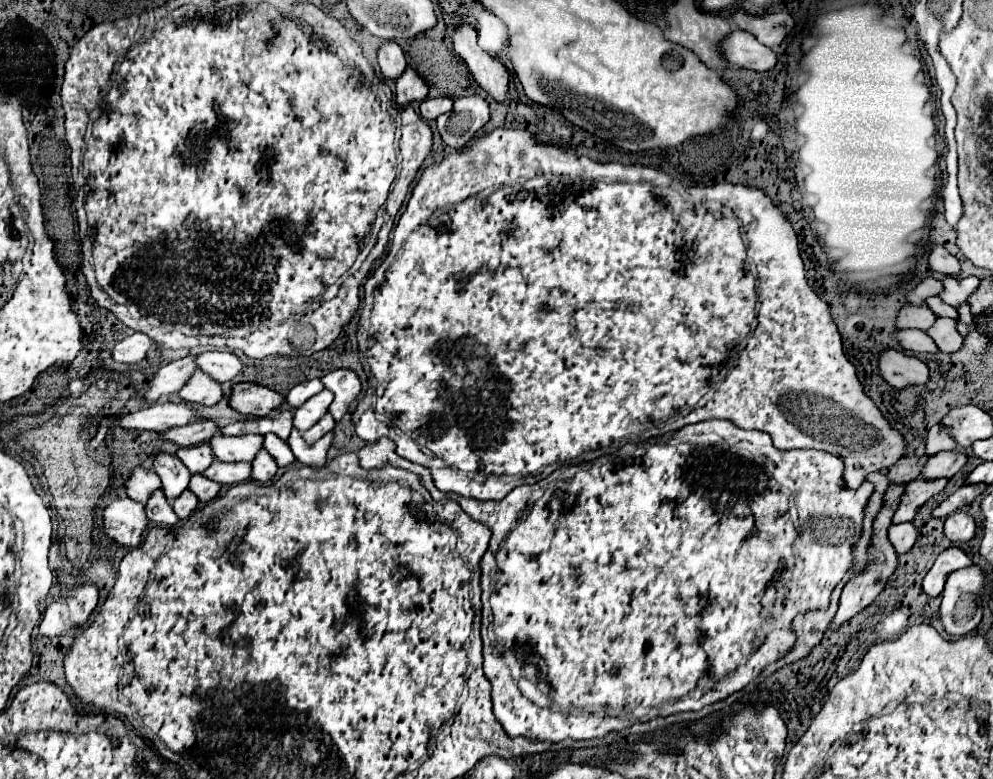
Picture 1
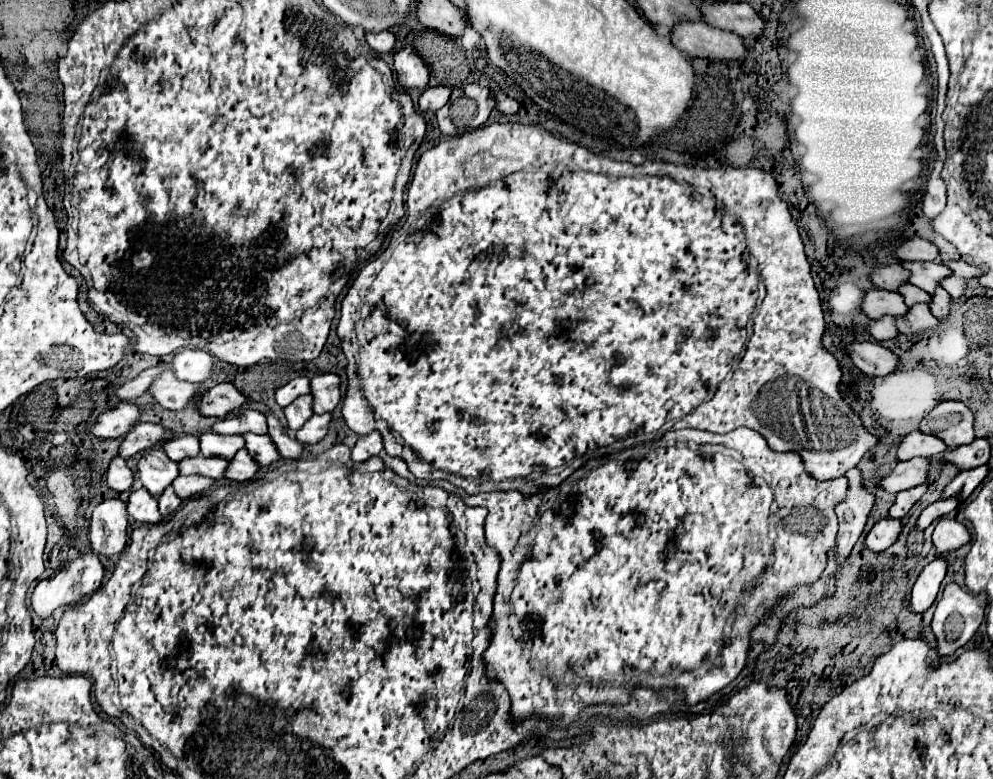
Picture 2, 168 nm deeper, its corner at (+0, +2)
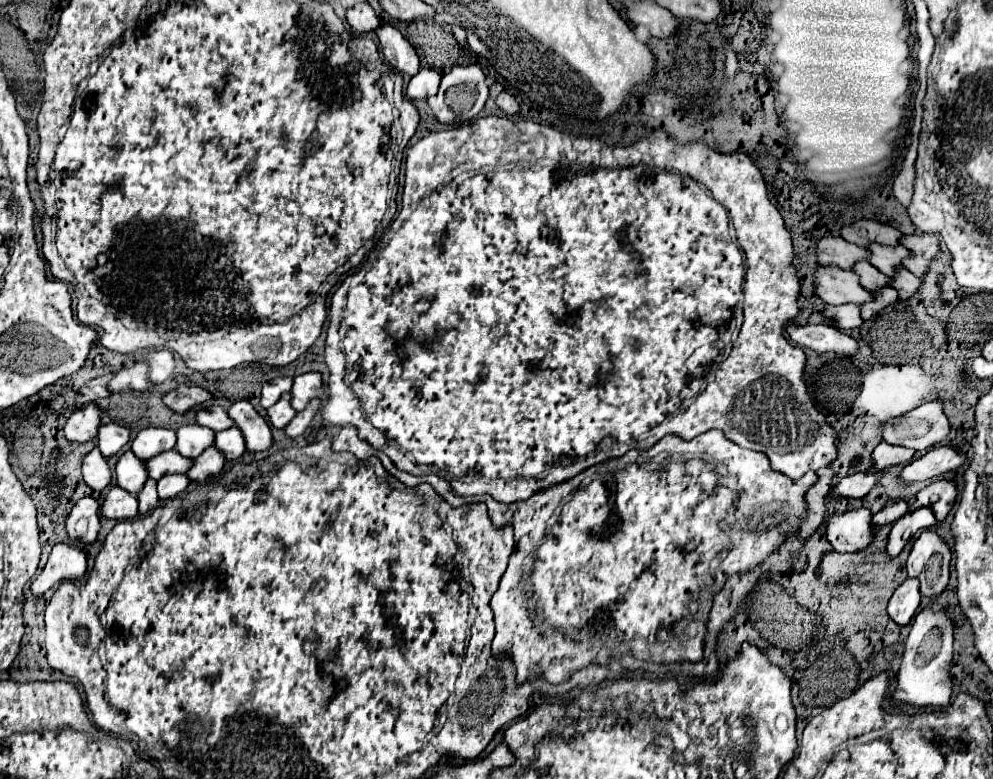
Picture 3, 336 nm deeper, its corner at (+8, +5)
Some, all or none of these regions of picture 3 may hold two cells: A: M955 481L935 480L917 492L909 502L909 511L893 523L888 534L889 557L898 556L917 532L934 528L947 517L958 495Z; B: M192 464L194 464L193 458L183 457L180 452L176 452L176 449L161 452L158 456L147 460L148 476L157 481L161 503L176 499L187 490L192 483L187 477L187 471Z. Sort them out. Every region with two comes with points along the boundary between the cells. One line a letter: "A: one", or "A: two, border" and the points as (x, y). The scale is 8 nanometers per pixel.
A: two, border (909, 511), (927, 506), (934, 513), (938, 521)
B: two, border (186, 473), (166, 474), (157, 481)

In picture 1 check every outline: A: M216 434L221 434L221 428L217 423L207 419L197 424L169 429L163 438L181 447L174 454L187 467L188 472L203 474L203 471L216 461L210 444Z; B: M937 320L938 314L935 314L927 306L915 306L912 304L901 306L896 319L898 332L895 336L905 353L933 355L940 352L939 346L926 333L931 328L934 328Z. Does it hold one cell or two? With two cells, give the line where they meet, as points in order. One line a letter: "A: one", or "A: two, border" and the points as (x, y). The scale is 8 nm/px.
A: two, border (209, 442), (206, 441), (193, 446), (181, 447)
B: two, border (898, 330), (900, 328), (916, 328), (926, 331)

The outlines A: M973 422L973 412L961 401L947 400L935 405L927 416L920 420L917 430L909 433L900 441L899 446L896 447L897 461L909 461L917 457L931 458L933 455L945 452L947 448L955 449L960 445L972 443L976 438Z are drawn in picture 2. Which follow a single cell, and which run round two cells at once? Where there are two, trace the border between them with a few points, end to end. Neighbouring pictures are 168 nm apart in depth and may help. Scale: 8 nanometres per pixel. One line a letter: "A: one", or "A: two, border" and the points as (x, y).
A: two, border (917, 430), (933, 434), (947, 447)

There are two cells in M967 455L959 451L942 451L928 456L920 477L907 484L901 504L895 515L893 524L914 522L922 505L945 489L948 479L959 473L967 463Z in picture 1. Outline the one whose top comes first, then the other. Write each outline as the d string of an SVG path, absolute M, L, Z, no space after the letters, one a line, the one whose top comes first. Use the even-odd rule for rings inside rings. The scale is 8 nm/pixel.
M942 451L937 455L928 456L926 465L920 476L925 479L951 479L959 473L967 463L967 455L959 451Z
M920 476L907 484L904 495L901 497L901 504L893 515L893 524L914 522L922 505L932 499L934 495L941 493L947 482L946 478L929 480Z

